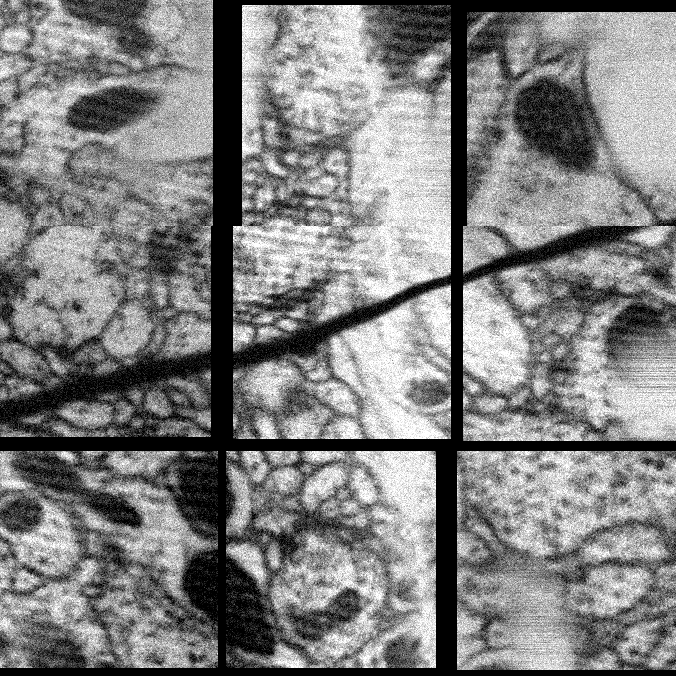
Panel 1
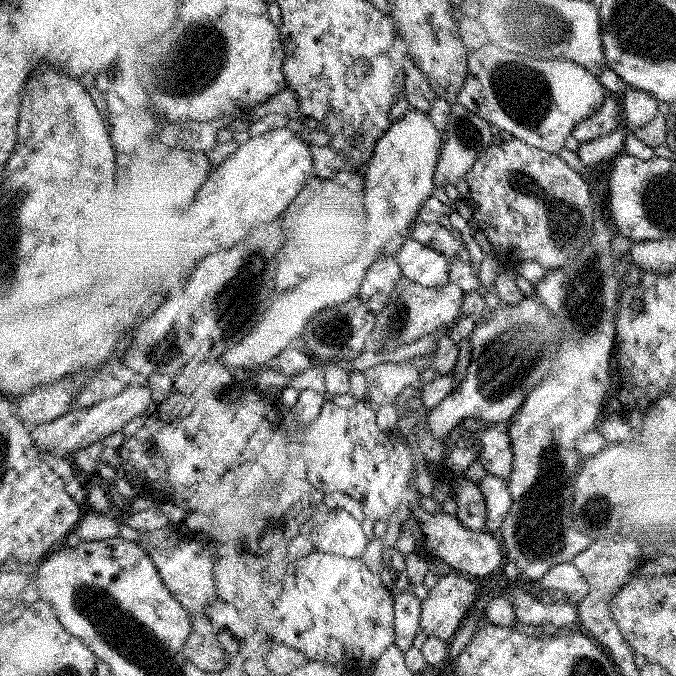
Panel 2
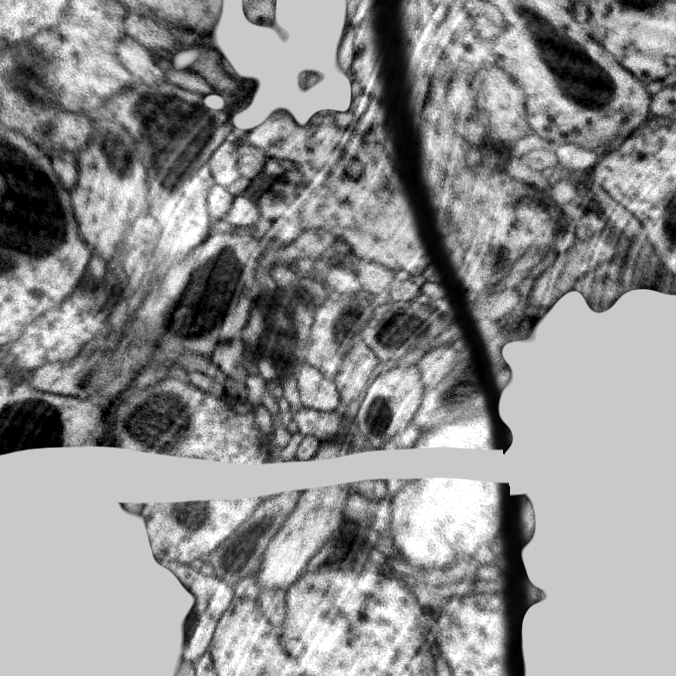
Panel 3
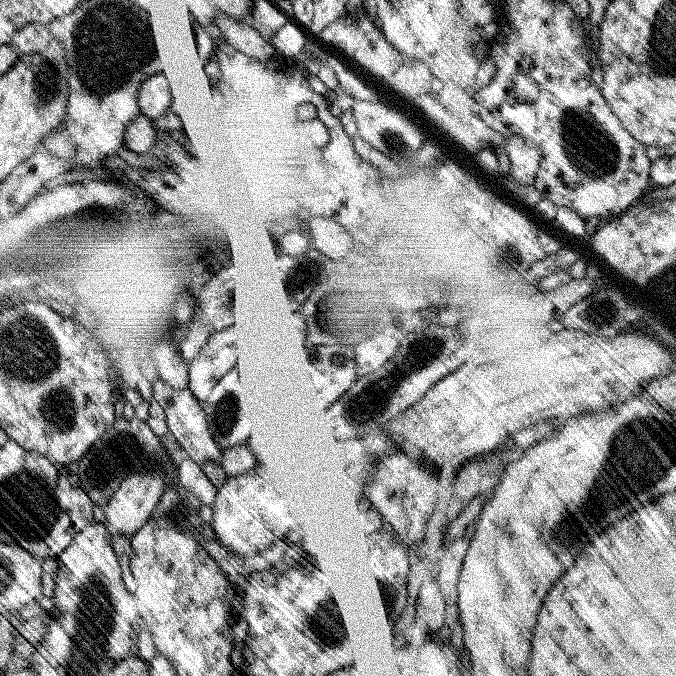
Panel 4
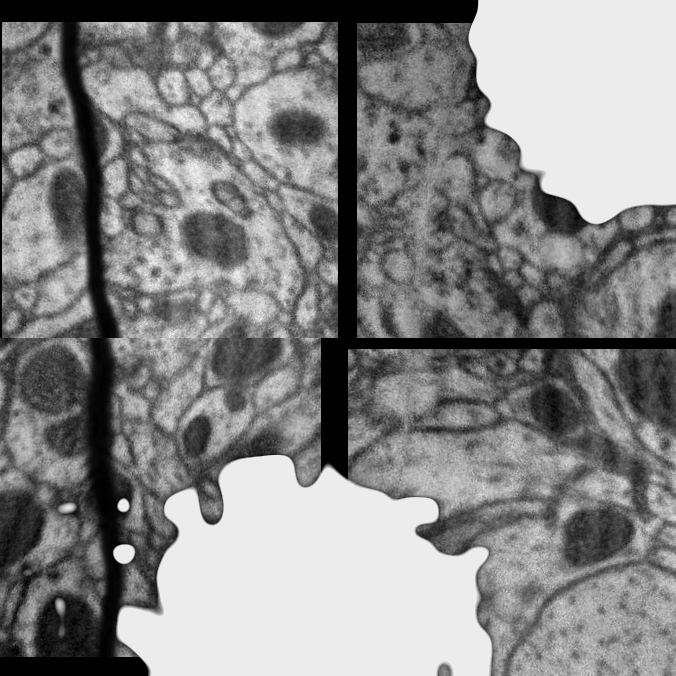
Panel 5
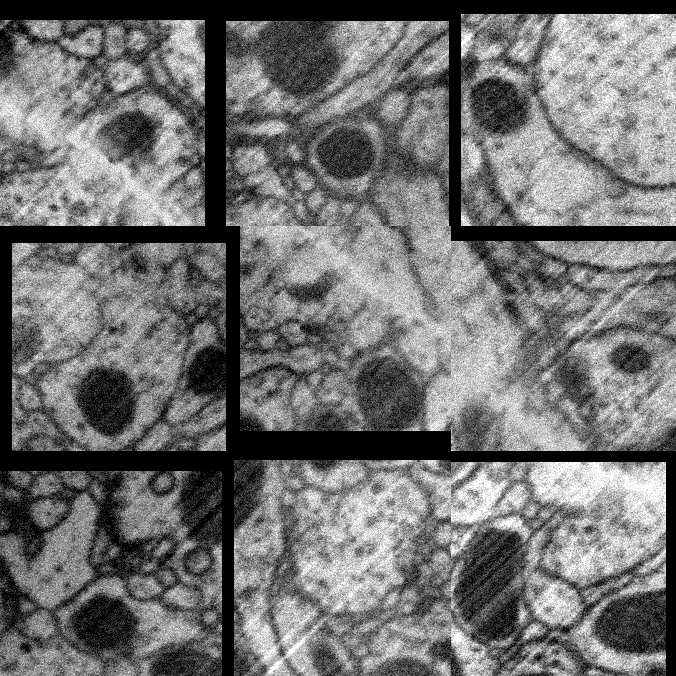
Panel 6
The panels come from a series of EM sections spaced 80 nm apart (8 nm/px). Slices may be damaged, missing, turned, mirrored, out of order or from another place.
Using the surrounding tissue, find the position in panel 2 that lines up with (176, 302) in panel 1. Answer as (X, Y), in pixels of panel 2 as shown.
(305, 501)

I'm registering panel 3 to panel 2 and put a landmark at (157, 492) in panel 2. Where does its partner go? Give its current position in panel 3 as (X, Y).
(521, 191)

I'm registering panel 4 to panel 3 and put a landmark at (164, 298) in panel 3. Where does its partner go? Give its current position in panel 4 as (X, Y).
(37, 221)

